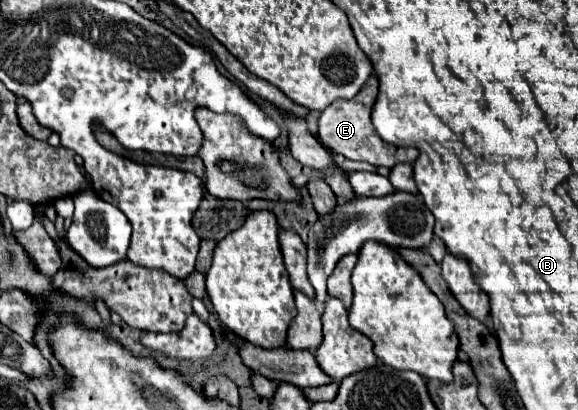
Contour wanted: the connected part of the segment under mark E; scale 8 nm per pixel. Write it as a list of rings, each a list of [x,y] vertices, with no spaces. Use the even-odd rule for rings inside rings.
[[[372,74],[368,78],[368,82],[364,84],[364,88],[356,94],[356,98],[352,100],[336,100],[332,102],[318,118],[318,136],[320,136],[320,142],[336,152],[336,154],[342,154],[350,160],[364,160],[372,166],[384,166],[384,168],[392,168],[396,166],[398,162],[414,162],[418,158],[418,150],[414,146],[410,148],[402,148],[402,146],[392,146],[388,142],[384,142],[372,122],[370,122],[370,112],[372,112],[372,106],[376,102],[376,96],[378,96],[378,76]]]

